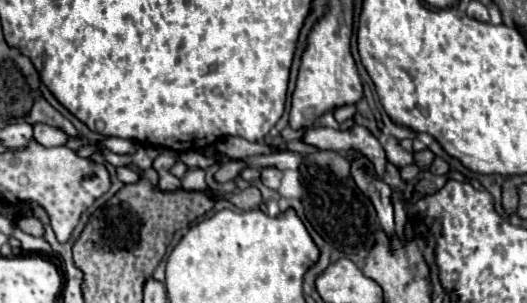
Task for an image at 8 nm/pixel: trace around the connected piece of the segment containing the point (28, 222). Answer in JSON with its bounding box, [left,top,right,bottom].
[16,217,44,237]

